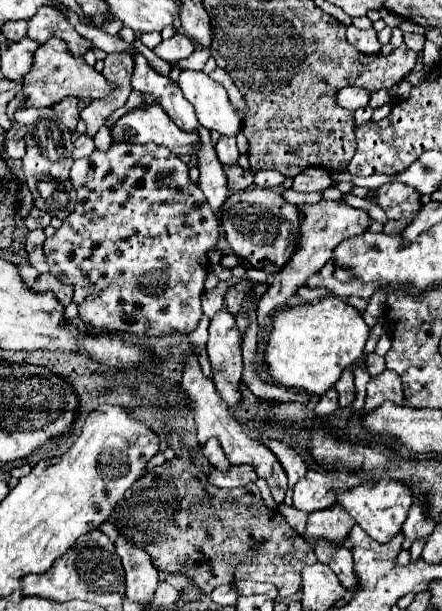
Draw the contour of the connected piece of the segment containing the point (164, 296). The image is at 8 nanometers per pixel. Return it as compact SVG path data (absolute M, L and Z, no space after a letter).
M112 142L112 146L106 152L94 150L88 158L80 158L74 162L72 172L70 172L72 184L76 188L76 210L64 218L62 226L56 230L54 236L46 238L44 244L44 252L46 252L46 260L50 266L50 274L58 276L62 282L66 284L74 284L74 302L78 304L78 312L80 318L86 320L90 326L94 328L104 328L110 332L120 332L120 334L128 334L128 336L150 336L150 338L158 338L158 336L168 336L168 334L190 334L196 330L198 320L202 316L202 308L200 308L200 296L204 292L204 280L206 280L206 272L208 272L208 260L206 260L206 252L216 246L218 240L218 222L216 216L212 214L212 210L208 210L208 202L204 202L204 194L202 190L190 182L188 178L188 166L176 156L172 154L168 148L164 146L156 146L156 144L130 144L130 142Z

